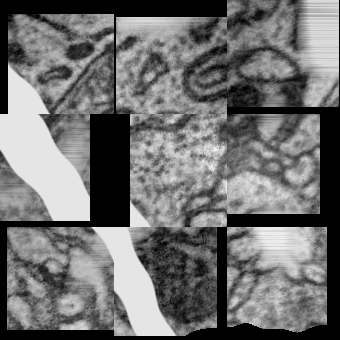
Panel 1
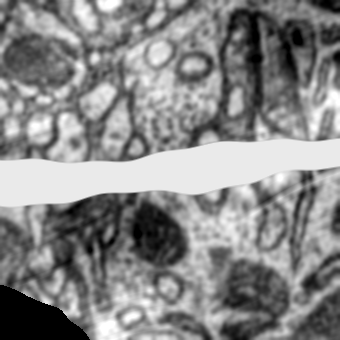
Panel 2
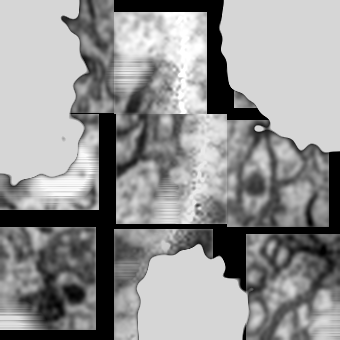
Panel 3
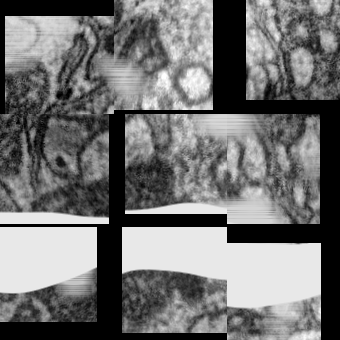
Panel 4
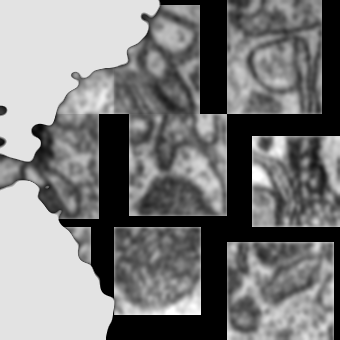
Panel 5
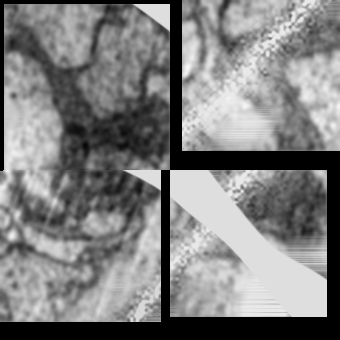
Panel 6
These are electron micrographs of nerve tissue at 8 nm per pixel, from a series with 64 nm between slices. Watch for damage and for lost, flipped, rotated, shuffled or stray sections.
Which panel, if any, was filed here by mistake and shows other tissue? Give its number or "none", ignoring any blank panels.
6

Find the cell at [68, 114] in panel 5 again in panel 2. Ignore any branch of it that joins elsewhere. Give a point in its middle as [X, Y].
[194, 66]

